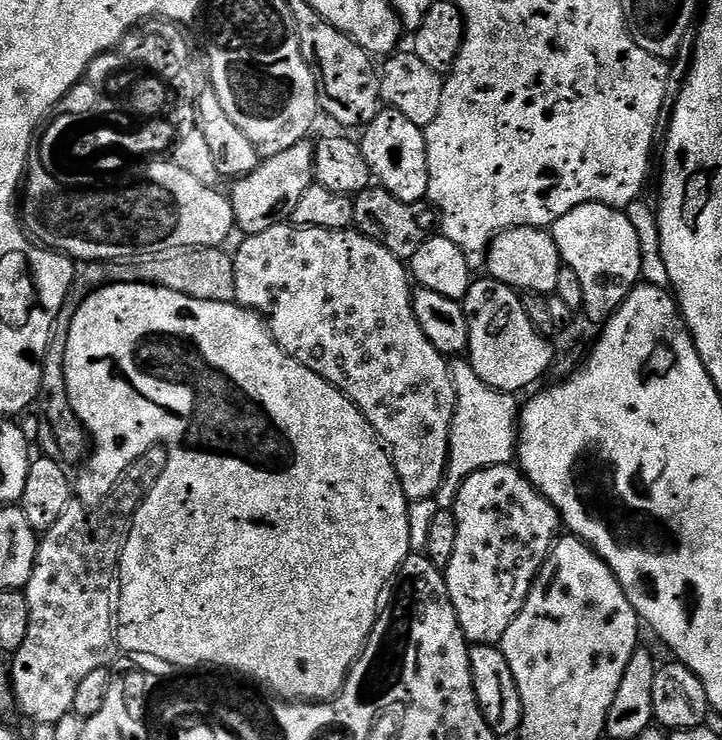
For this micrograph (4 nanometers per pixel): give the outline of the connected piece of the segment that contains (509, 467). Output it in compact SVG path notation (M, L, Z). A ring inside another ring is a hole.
M512 464L490 466L470 474L458 490L454 509L456 515L456 545L448 568L443 569L444 581L450 594L450 602L458 614L460 629L469 645L499 645L500 639L510 630L510 622L522 610L530 594L540 567L548 561L552 546L562 532L560 511L535 488L528 477Z

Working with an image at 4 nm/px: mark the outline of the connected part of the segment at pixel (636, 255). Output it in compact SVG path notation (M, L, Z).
M583 203L553 224L550 235L558 246L561 263L574 270L582 285L582 314L596 324L595 326L603 325L620 308L620 303L641 279L641 246L634 224L630 222L628 214L623 209L608 207L604 203Z

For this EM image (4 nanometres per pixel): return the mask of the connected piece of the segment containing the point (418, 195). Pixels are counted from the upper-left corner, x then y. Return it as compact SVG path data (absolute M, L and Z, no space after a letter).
M384 106L363 129L362 135L358 140L362 158L366 158L366 166L370 166L379 187L390 190L390 194L402 198L402 202L418 202L427 197L430 170L426 166L424 129L414 126L406 114Z

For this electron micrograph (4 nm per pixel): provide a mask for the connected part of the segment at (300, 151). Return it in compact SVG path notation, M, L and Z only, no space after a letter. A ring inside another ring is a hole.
M311 139L300 140L290 150L282 150L278 154L261 159L260 165L252 172L246 173L235 181L230 191L232 209L236 219L236 228L244 236L262 234L262 230L270 230L285 215L286 206L291 209L298 206L302 194L314 183L315 143Z

